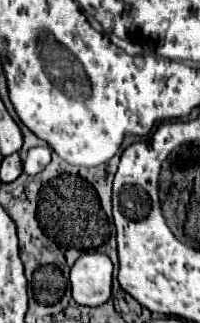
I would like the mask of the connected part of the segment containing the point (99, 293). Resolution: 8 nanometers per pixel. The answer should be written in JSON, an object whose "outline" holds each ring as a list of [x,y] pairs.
{"outline":[[[85,253],[71,267],[71,291],[79,305],[103,305],[111,297],[113,263],[103,253]]]}

